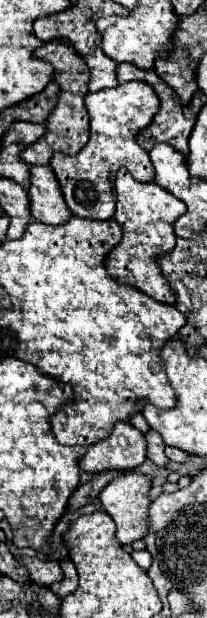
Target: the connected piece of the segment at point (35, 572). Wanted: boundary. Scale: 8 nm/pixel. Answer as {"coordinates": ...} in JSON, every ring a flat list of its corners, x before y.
{"coordinates":[[18,557,18,559,30,571,30,579,34,583,50,587,52,583,64,579,58,561,40,561,40,559,24,559,24,557]]}

